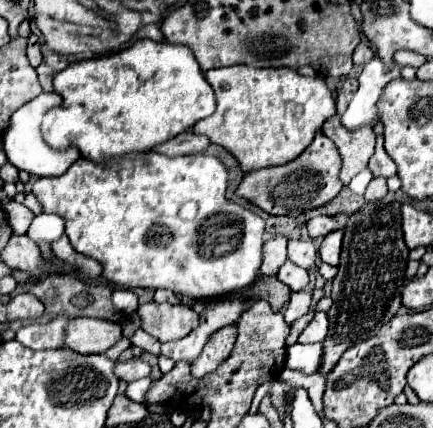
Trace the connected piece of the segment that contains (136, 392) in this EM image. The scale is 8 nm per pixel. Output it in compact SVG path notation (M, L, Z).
M141 378L141 380L137 380L137 382L131 382L131 384L127 386L127 392L125 392L125 394L127 394L133 402L143 404L143 402L145 402L145 394L149 392L151 384L153 384L151 378Z

